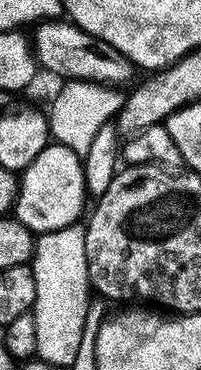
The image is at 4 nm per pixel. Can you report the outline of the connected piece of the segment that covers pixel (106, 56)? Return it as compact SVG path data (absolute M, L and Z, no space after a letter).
M64 18L54 20L45 20L35 25L34 31L31 33L30 43L36 53L36 63L41 69L44 68L48 72L53 72L56 76L62 76L65 81L70 80L88 80L92 84L102 84L109 86L124 86L124 83L131 78L134 73L134 65L132 61L126 59L120 51L102 40L98 40L85 31L82 27L75 23L69 22Z

